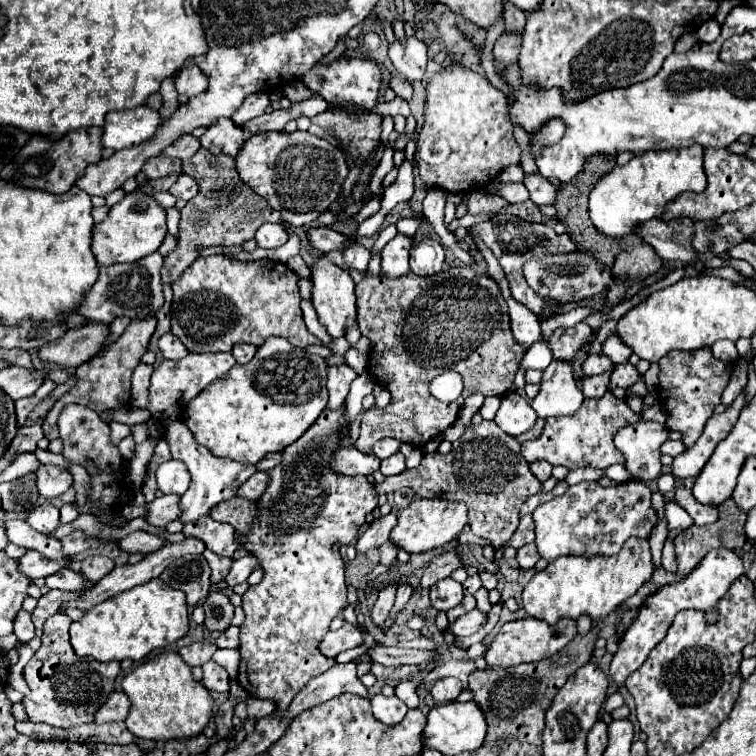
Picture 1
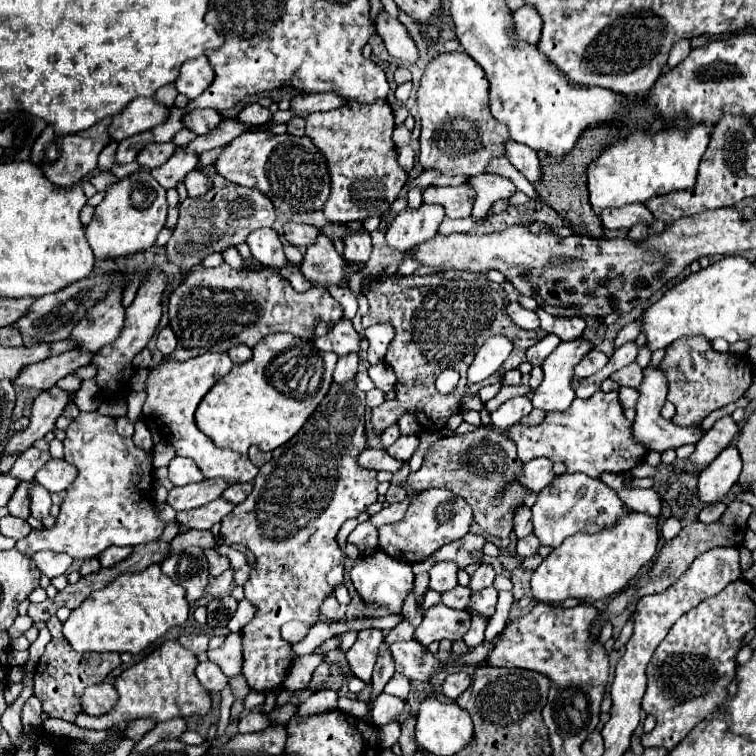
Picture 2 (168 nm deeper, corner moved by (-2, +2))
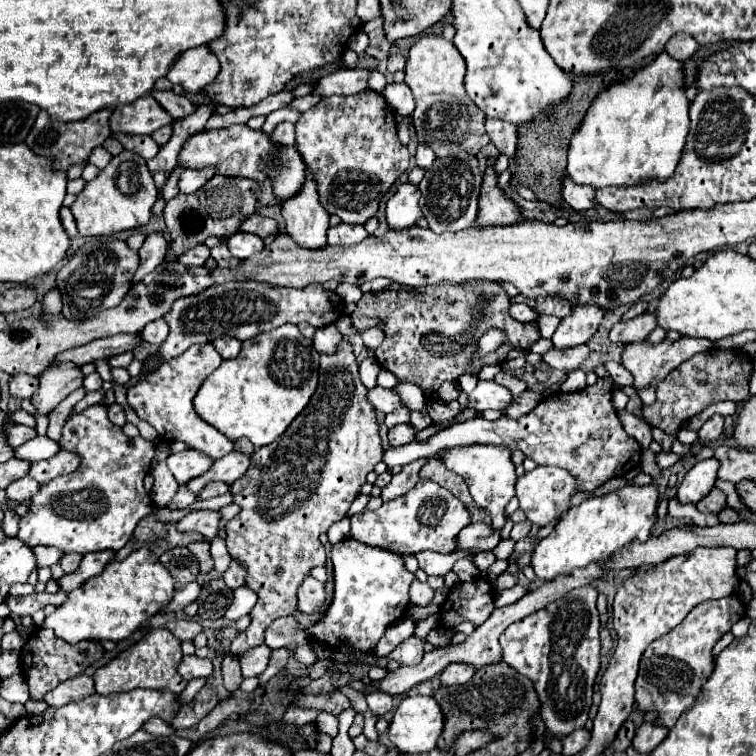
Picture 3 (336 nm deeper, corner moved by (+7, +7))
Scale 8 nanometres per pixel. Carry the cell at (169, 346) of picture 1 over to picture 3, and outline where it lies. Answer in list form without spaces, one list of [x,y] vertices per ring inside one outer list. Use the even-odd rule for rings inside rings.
[[[156,319],[142,329],[142,339],[154,345],[162,345],[168,337],[168,325],[164,319]]]

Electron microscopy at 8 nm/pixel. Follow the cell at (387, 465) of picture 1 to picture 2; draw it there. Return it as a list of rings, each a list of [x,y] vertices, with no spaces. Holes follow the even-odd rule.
[[[399,436],[399,440],[395,444],[391,444],[387,448],[387,452],[391,456],[395,456],[397,460],[407,462],[413,456],[413,452],[417,450],[417,446],[419,446],[419,438],[417,436]]]

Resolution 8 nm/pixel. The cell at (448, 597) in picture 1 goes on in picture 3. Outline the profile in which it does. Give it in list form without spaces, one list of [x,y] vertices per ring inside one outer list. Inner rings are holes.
[[[420,551],[416,553],[416,559],[420,563],[420,569],[426,575],[434,575],[434,577],[444,577],[448,571],[452,571],[454,563],[462,557],[468,557],[468,551],[456,551],[450,554],[434,553],[434,551]]]

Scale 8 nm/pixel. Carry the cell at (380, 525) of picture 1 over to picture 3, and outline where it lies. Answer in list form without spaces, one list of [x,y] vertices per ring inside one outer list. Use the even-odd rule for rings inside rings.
[[[418,459],[418,461],[414,461],[414,463],[408,463],[398,475],[392,475],[392,481],[390,481],[390,485],[388,487],[384,487],[382,489],[382,501],[386,503],[386,501],[390,501],[390,499],[396,499],[396,497],[402,497],[402,495],[406,495],[410,489],[414,489],[414,485],[418,483],[418,471],[420,471],[420,467],[424,465],[424,461],[426,459]]]

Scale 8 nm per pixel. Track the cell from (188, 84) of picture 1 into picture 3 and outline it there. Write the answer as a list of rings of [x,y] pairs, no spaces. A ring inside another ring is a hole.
[[[202,45],[196,49],[184,51],[176,59],[176,63],[172,65],[166,77],[172,83],[182,85],[184,91],[196,93],[196,91],[202,91],[208,83],[212,83],[218,71],[220,71],[220,63],[216,55],[208,49],[208,45]]]

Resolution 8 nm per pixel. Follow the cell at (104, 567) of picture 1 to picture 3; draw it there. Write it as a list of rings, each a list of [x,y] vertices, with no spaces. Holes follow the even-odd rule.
[[[66,553],[66,555],[60,559],[60,565],[62,565],[64,573],[74,573],[74,571],[78,569],[80,561],[82,561],[82,555],[78,555],[78,553]]]

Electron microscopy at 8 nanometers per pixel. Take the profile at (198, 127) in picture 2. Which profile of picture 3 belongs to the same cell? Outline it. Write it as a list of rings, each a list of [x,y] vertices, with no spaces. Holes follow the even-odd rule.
[[[152,91],[152,95],[172,115],[174,121],[178,121],[186,115],[192,115],[196,111],[196,105],[190,99],[186,99],[182,95],[174,95],[172,91]]]

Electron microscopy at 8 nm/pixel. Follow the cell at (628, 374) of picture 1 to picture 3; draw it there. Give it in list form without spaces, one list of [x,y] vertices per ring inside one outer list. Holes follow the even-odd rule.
[[[606,361],[606,363],[604,363],[604,367],[606,367],[606,371],[610,373],[612,381],[614,381],[614,383],[618,383],[620,387],[624,387],[624,385],[632,385],[632,383],[634,383],[632,375],[630,375],[630,373],[622,367],[622,363],[616,363],[616,361]]]

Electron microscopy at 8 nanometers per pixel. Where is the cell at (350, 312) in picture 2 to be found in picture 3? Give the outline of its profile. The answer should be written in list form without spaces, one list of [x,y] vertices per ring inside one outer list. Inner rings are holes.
[[[236,233],[228,239],[228,249],[238,259],[248,259],[250,255],[256,255],[258,251],[262,251],[262,247],[264,247],[264,241],[258,235]]]

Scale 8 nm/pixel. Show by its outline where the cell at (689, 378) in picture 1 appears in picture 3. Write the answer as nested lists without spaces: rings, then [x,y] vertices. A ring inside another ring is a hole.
[[[710,349],[706,353],[694,355],[680,363],[658,387],[656,387],[656,403],[644,407],[644,417],[650,425],[660,427],[662,431],[676,435],[680,427],[700,411],[704,411],[714,401],[744,401],[748,397],[748,379],[750,379],[752,363],[746,353],[738,351],[722,351]]]

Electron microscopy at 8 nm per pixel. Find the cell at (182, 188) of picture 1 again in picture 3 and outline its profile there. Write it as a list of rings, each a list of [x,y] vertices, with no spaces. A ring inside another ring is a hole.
[[[206,167],[206,169],[198,169],[198,171],[192,171],[192,169],[186,169],[182,175],[180,175],[180,181],[178,181],[178,187],[180,187],[180,193],[196,193],[200,187],[206,185],[208,179],[214,177],[214,169],[212,167]]]

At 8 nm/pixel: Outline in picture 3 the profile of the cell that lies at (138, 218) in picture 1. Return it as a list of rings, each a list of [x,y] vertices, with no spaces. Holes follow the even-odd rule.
[[[122,151],[116,155],[106,169],[92,179],[86,189],[78,195],[72,205],[74,219],[78,223],[78,233],[82,237],[98,237],[98,235],[112,235],[136,227],[144,227],[152,213],[152,205],[158,199],[158,187],[152,181],[152,175],[146,167],[146,159],[136,153]]]

